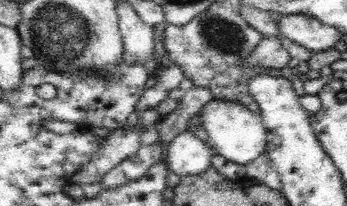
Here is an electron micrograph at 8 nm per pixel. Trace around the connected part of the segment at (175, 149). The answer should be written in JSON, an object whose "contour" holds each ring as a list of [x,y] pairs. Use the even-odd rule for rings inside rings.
{"contour":[[[179,133],[169,143],[168,169],[181,177],[204,173],[212,168],[212,150],[193,133]]]}

